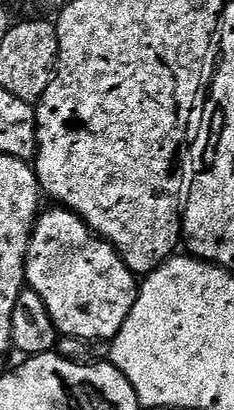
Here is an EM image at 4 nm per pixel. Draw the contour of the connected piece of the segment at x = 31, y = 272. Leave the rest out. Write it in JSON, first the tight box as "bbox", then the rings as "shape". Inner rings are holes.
{"bbox":[26,209,139,341],"shape":[[[54,209],[41,216],[26,255],[29,290],[44,297],[48,313],[62,335],[110,341],[121,331],[137,301],[139,280],[121,255],[94,234],[85,221],[69,209]]]}

